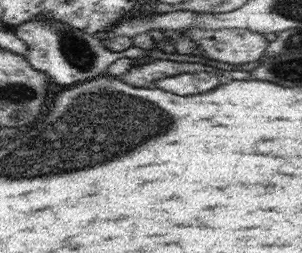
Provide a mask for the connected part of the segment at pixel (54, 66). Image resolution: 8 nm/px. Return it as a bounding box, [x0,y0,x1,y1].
[16,19,121,88]

